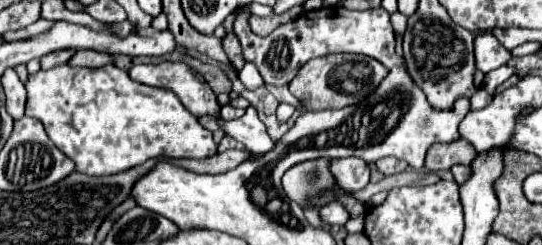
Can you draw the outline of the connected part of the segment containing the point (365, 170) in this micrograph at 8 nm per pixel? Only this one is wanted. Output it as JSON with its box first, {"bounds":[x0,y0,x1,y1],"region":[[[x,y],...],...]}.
{"bounds":[334,158,370,192],"region":[[[360,158],[334,160],[334,178],[348,192],[358,192],[370,182],[370,166]]]}

